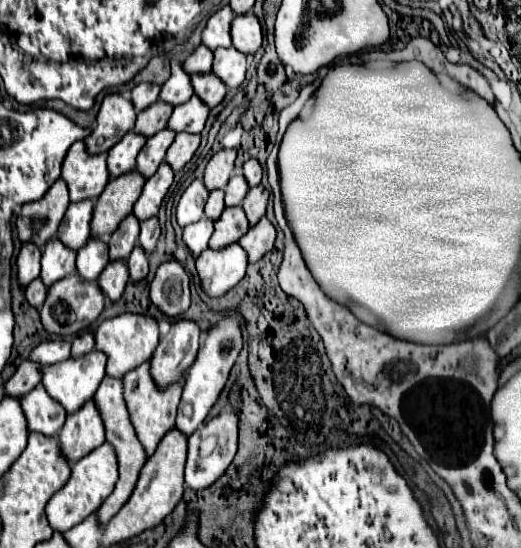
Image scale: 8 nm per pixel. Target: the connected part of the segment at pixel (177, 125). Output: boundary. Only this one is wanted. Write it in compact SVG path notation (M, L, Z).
M192 97L190 101L186 101L186 105L178 105L168 121L168 129L174 133L200 133L204 129L206 117L208 117L206 105L202 105L202 101L198 101L196 97Z

